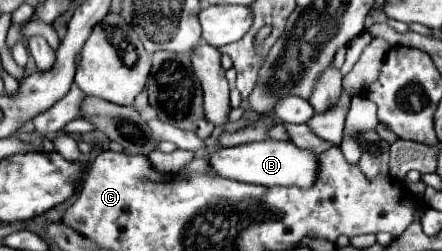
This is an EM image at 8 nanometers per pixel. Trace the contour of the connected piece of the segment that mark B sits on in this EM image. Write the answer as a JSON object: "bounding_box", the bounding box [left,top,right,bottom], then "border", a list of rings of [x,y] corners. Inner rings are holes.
{"bounding_box":[210,140,318,188],"border":[[[262,140],[240,144],[234,148],[222,148],[210,158],[212,172],[222,178],[260,184],[260,186],[298,186],[310,188],[316,182],[318,174],[318,156],[312,150],[302,150],[294,142],[278,142],[278,140]]]}

